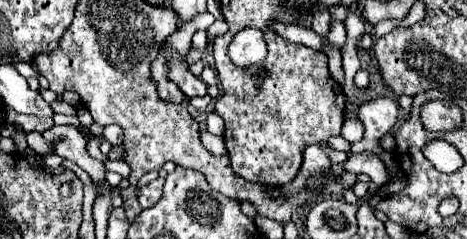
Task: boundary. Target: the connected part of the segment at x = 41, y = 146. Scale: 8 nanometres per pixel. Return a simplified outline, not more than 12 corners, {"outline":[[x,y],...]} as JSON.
{"outline":[[27,132],[29,148],[43,158],[55,154],[41,132]]}

